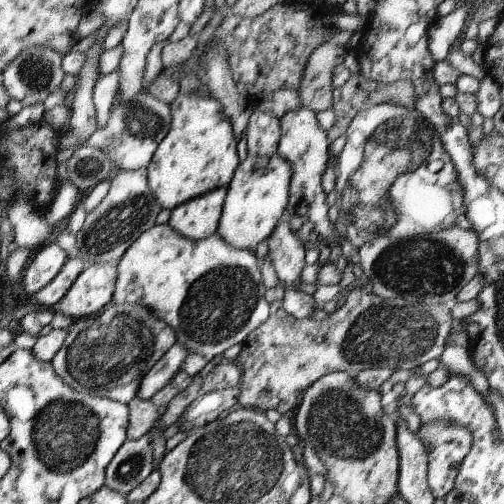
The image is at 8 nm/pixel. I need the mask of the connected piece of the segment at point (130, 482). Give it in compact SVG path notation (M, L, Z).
M151 434L141 436L139 440L125 440L121 448L115 452L111 462L105 468L105 486L119 492L129 494L137 484L141 484L151 472Z

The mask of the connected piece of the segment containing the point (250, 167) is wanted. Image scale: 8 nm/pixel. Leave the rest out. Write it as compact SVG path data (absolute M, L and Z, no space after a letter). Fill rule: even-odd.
M273 154L271 158L247 156L237 166L227 186L227 196L217 226L217 234L221 236L221 240L225 240L231 248L247 252L253 252L261 242L265 242L277 228L275 224L281 218L281 214L287 210L289 180L291 180L291 168L277 154Z

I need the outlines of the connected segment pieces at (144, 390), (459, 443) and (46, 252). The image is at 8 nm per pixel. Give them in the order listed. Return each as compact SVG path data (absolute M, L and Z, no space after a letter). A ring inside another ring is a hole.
M173 344L165 356L161 356L161 360L157 364L153 364L153 368L143 376L143 380L139 382L137 386L137 392L135 392L135 398L139 400L149 400L153 398L161 388L165 388L171 378L181 370L181 362L185 360L187 356L187 348L183 348L181 344Z
M443 420L439 422L425 422L419 424L419 434L417 438L421 442L425 442L429 446L429 454L427 454L427 482L429 482L429 490L435 498L445 498L453 488L455 488L455 478L459 474L461 462L465 460L467 452L473 446L473 436L471 430L465 426L457 426L457 424L447 424Z
M55 242L41 246L33 254L33 260L29 262L29 266L23 272L23 290L29 296L39 292L43 286L47 286L59 274L59 270L65 266L67 258L69 256Z

